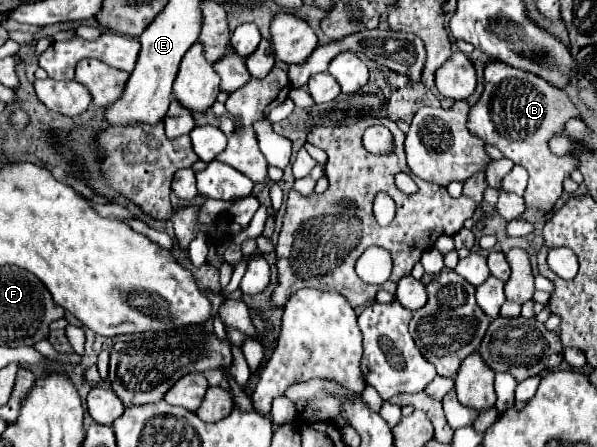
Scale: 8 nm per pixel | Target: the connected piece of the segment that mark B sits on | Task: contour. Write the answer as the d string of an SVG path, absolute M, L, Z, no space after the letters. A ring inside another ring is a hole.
M486 61L484 65L484 91L476 105L470 107L468 131L478 135L484 143L490 143L502 151L504 157L512 159L516 165L522 165L530 179L524 191L526 207L552 209L562 195L562 181L578 169L578 157L568 153L564 157L554 155L548 147L548 141L554 135L564 133L564 123L568 119L580 117L576 105L568 95L544 79L514 69L500 61Z

